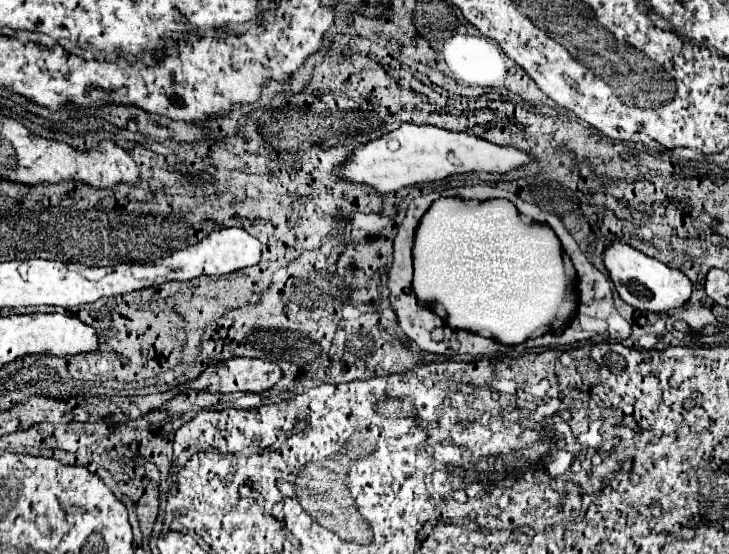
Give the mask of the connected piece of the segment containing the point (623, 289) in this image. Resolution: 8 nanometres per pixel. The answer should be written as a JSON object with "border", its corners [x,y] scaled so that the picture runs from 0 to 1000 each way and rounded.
{"border":[[[853,431],[837,435],[837,442],[829,449],[826,471],[837,493],[837,504],[848,525],[848,532],[867,554],[881,561],[916,561],[936,554],[949,529],[949,511],[941,496],[933,493],[933,486],[916,482],[908,471],[889,464],[878,457],[875,449],[864,446]]]}

